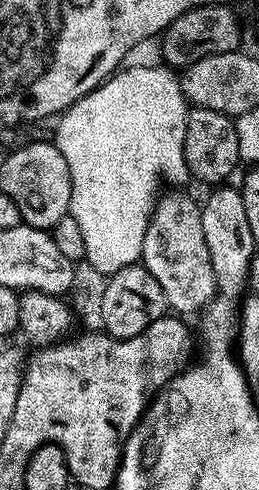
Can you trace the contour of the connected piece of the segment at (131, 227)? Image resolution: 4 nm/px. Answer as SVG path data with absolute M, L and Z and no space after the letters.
M136 65L133 69L123 69L121 68L113 73L111 77L101 81L96 88L78 98L69 109L65 109L63 113L59 114L58 120L55 122L57 125L54 143L58 147L62 159L66 161L66 167L68 168L68 209L70 210L70 216L82 235L86 261L89 261L98 272L104 273L103 275L117 273L122 267L134 265L140 261L142 239L146 235L146 227L154 209L152 192L156 189L156 176L177 177L180 181L189 180L190 177L188 164L184 158L184 136L186 135L186 119L188 118L190 105L184 96L184 92L180 89L179 80L175 76L172 78L167 73L167 71L169 72L167 68L164 68L165 70L155 69L152 65Z

